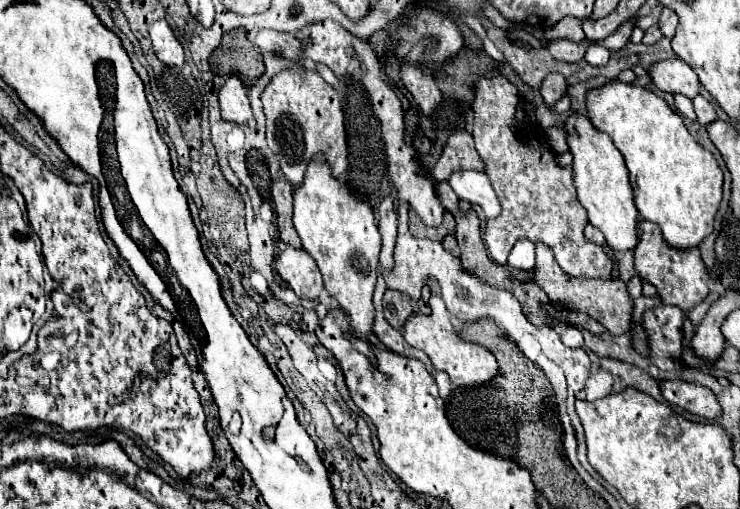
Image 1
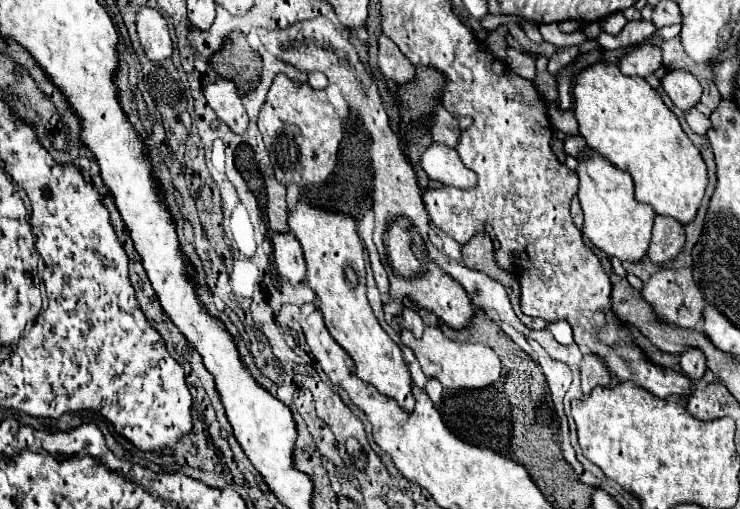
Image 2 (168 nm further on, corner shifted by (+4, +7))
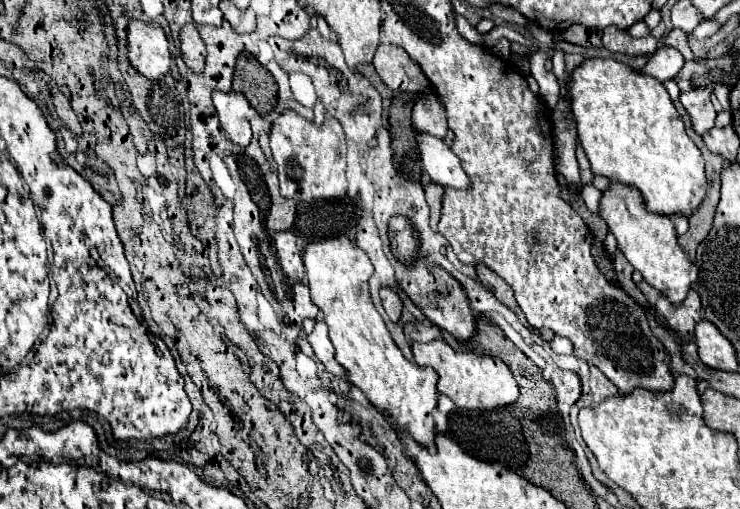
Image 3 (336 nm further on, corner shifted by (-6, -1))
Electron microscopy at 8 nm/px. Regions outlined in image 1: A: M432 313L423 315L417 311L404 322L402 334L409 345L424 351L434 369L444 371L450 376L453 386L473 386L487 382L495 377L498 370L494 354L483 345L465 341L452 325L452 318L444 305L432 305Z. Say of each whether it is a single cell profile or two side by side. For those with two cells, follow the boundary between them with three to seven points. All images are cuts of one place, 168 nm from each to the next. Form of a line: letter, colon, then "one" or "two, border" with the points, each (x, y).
A: one

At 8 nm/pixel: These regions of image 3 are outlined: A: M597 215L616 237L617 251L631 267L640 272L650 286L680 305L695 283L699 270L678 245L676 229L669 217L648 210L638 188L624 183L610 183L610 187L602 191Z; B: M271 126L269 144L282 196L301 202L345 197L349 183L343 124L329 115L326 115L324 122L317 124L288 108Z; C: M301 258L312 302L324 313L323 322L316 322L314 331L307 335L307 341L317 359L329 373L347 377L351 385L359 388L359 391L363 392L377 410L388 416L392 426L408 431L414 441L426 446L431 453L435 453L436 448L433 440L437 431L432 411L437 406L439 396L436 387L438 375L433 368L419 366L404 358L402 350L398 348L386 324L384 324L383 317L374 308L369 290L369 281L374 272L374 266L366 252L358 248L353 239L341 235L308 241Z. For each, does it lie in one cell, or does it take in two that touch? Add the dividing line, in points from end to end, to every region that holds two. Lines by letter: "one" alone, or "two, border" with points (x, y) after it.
A: one
B: one
C: two, border (323, 322), (326, 324), (328, 337), (334, 348), (334, 357), (345, 369), (347, 376)

